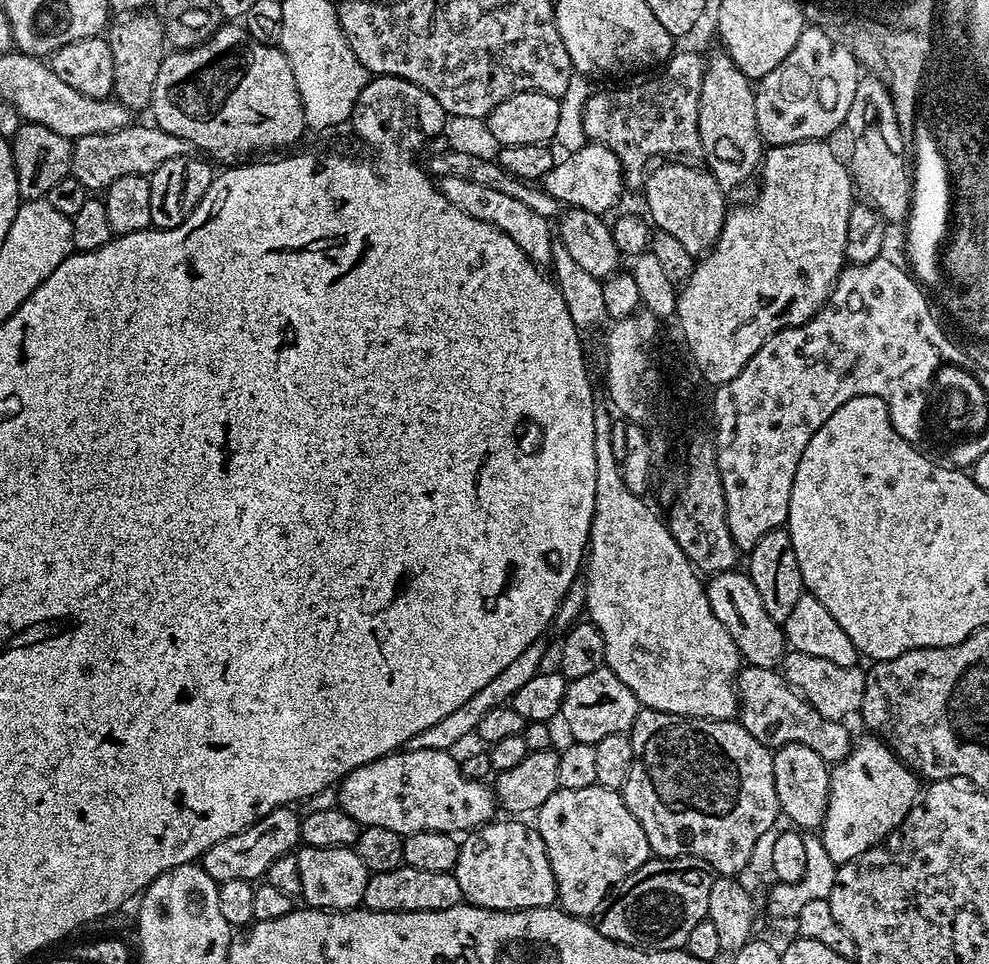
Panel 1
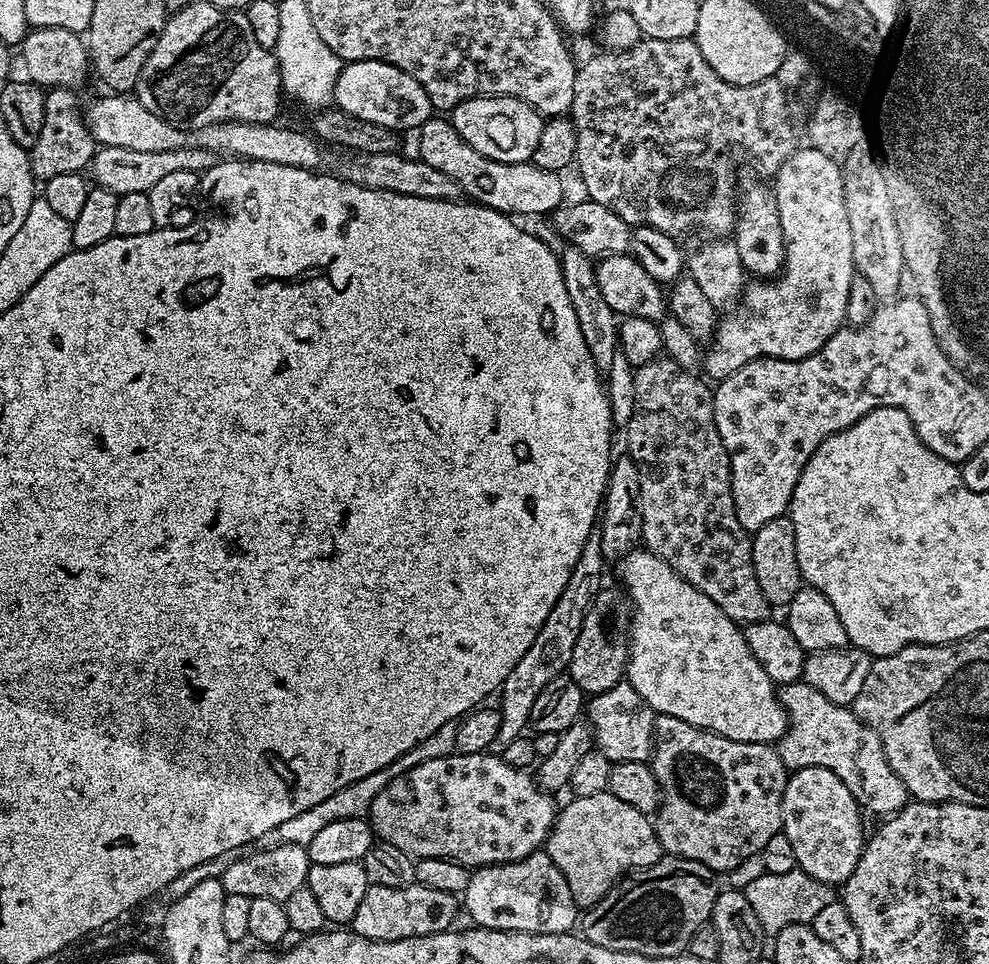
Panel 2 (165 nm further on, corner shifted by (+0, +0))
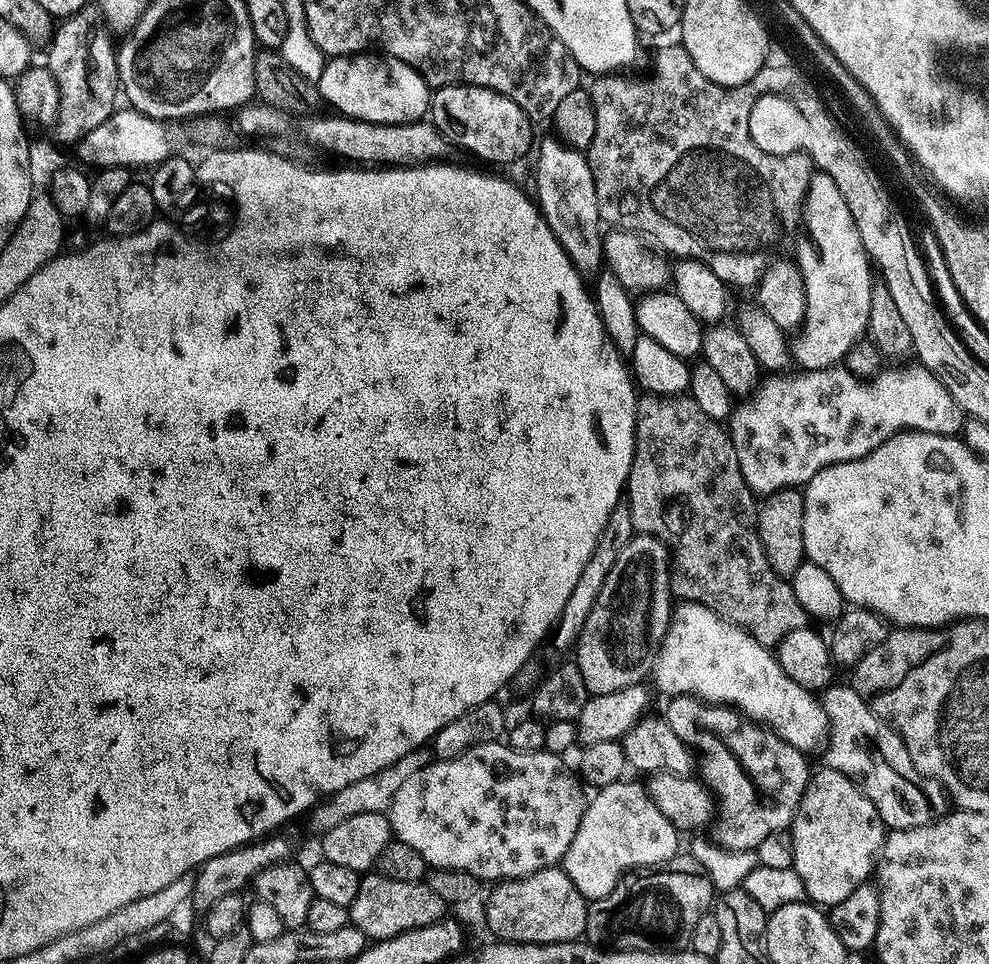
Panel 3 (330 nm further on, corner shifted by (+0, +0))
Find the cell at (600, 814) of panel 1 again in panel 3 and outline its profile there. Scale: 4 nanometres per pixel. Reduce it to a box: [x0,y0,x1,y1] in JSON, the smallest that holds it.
[562,782,681,902]

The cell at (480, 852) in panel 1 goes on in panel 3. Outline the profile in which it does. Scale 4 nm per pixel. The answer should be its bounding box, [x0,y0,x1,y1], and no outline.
[484,867,589,944]

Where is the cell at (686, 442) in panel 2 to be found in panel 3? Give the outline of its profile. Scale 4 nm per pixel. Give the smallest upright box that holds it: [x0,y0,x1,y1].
[626,394,810,646]

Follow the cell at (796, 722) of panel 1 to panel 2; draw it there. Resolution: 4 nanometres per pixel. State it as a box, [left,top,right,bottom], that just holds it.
[778,679,910,814]

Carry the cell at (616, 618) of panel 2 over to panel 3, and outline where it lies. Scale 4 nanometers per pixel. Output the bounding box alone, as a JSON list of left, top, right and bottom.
[574,534,674,695]

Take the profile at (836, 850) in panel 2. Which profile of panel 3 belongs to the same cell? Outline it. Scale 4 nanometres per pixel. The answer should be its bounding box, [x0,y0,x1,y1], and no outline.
[790,766,886,906]

